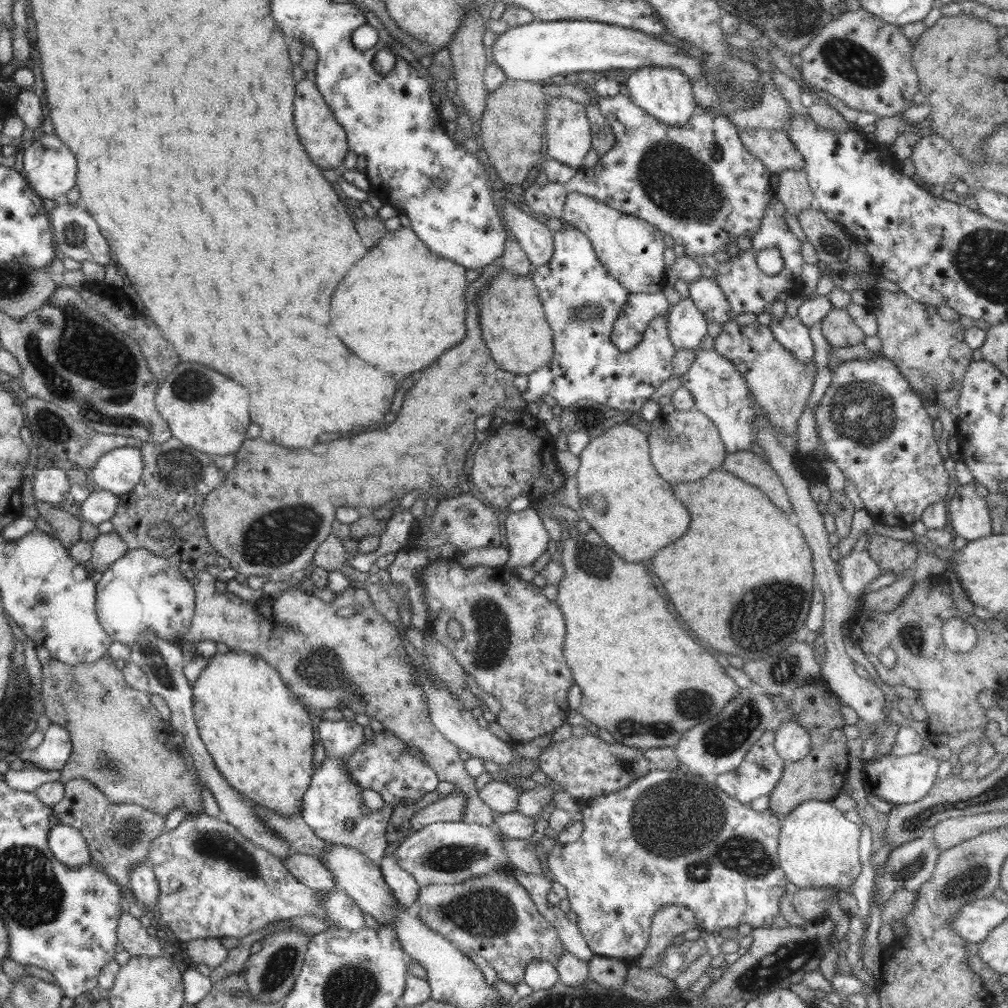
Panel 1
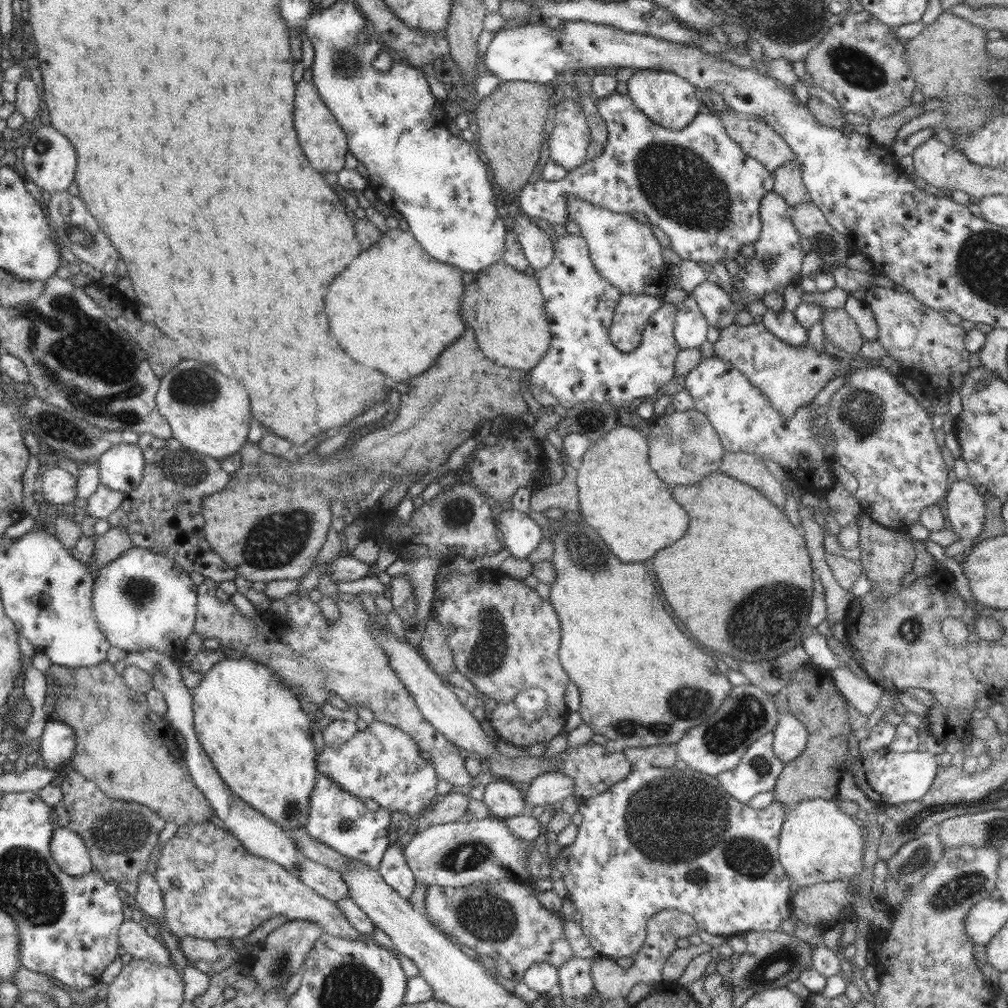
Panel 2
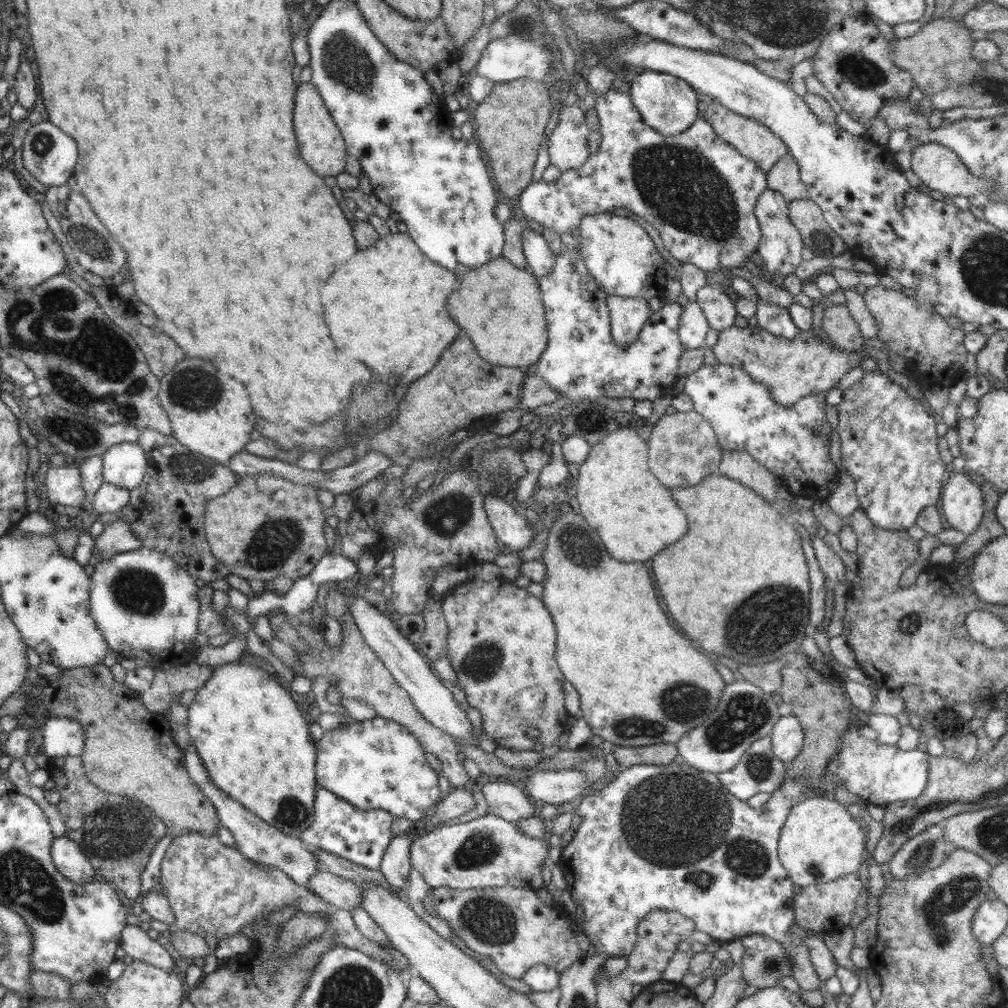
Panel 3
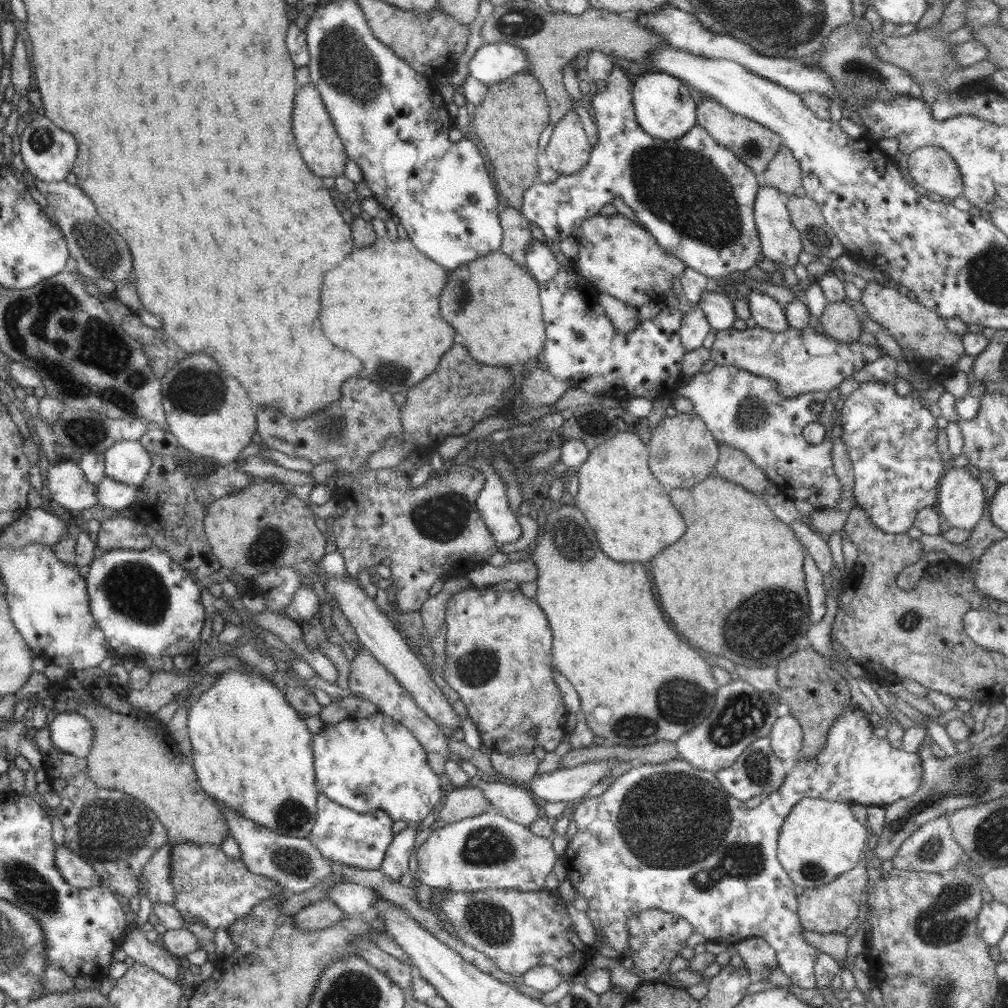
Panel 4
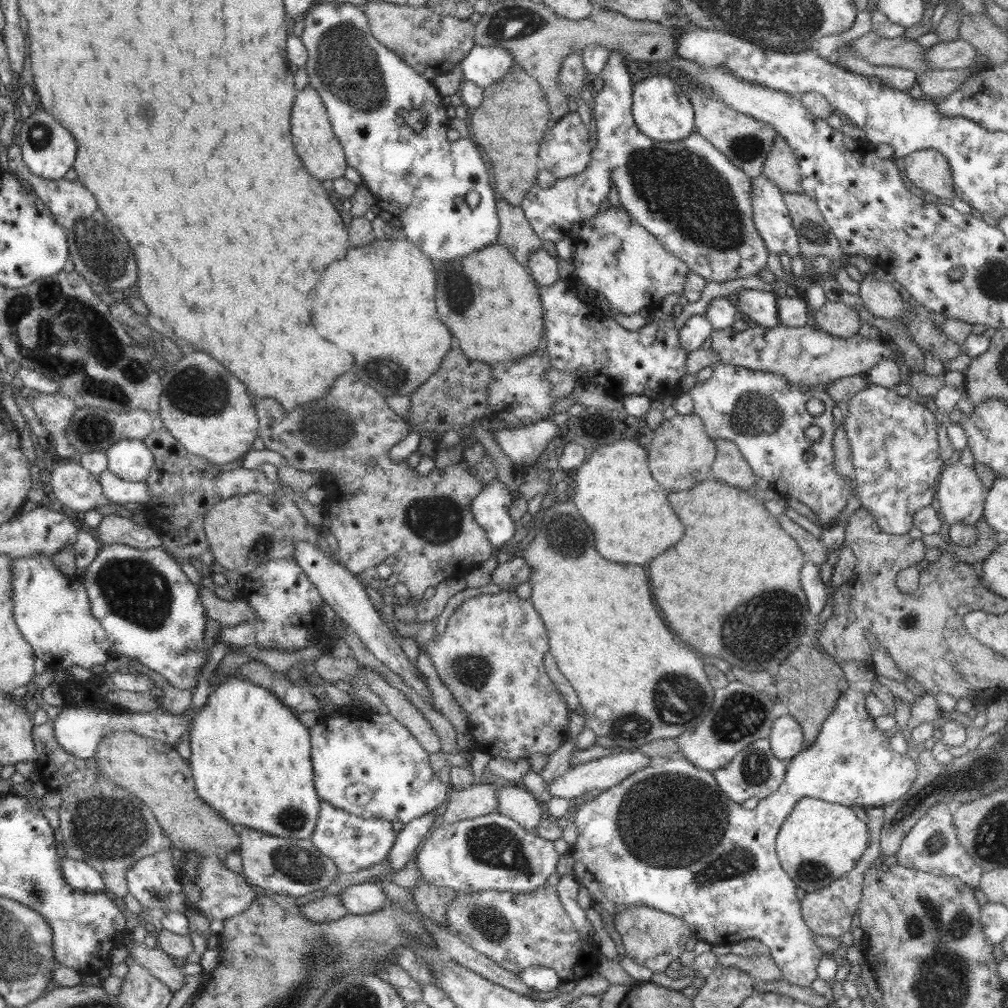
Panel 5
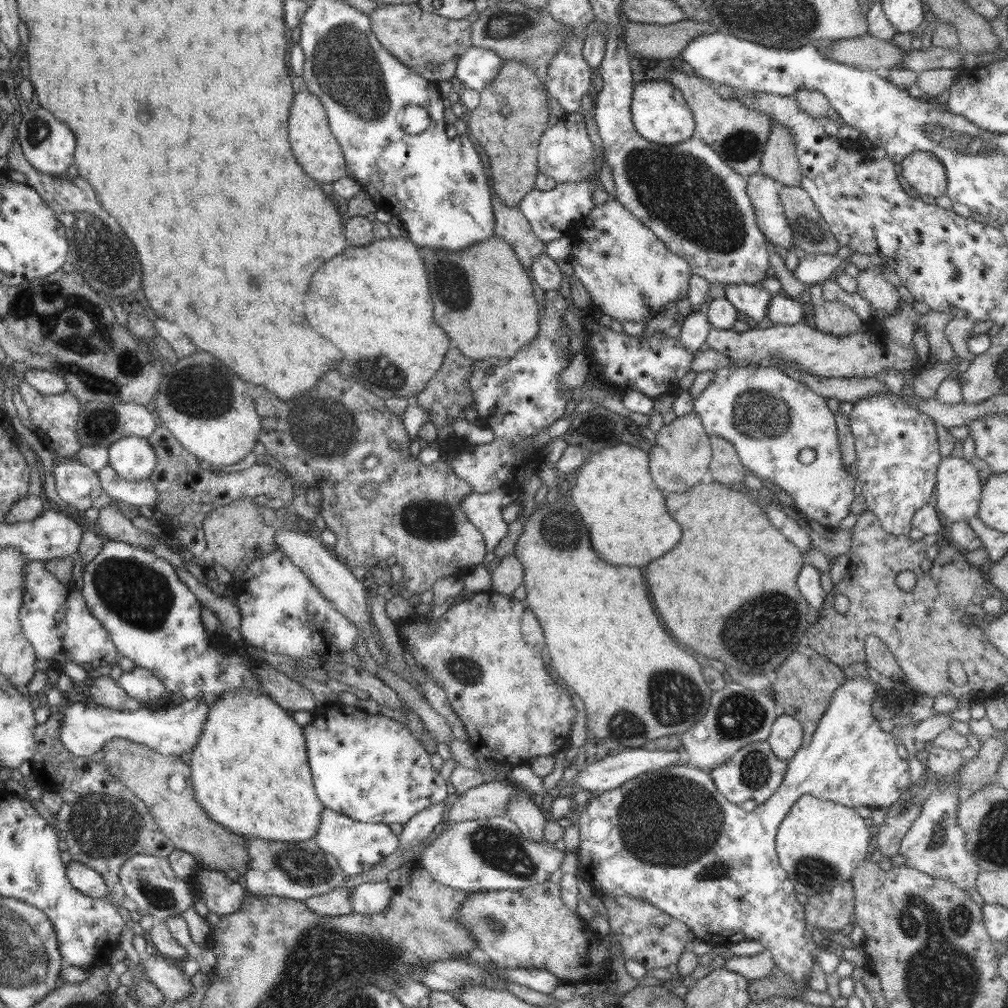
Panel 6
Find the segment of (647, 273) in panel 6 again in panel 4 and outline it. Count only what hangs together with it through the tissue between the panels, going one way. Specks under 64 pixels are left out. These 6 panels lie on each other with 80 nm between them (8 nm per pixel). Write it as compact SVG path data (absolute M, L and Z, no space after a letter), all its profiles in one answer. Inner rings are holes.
M619 213L613 216L598 214L584 220L580 226L580 235L576 239L579 244L577 268L580 268L580 272L584 274L588 282L592 283L592 287L630 306L640 307L666 295L675 285L672 280L681 277L687 267L682 260L662 250L655 238L644 227Z

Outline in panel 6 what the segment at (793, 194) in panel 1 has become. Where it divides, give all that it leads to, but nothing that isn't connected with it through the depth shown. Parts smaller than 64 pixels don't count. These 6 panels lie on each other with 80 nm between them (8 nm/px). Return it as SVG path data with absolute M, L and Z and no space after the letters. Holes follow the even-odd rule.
M771 123L770 136L761 158L761 173L770 176L778 185L800 187L802 174L796 142L780 123Z

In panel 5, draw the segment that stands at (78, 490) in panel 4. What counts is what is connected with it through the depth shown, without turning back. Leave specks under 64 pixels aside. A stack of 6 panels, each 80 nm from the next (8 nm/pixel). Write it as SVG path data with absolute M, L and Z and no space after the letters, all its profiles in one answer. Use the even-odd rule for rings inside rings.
M80 463L55 464L49 471L50 486L68 513L86 512L112 504L104 496L99 479Z

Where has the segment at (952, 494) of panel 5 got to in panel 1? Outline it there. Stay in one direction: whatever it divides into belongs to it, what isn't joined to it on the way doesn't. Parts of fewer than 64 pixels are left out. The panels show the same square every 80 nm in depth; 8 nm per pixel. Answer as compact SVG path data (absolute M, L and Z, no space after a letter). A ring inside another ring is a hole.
M974 482L958 486L952 498L948 498L949 524L952 524L951 531L955 536L962 536L967 541L992 534L987 502L978 496L975 486Z

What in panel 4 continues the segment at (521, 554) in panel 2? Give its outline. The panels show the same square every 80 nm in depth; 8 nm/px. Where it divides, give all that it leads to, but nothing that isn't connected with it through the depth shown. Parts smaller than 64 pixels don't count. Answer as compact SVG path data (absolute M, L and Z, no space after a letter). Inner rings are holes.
M484 455L474 456L472 466L485 476L483 489L476 501L480 518L498 545L518 540L521 535L521 524L508 504L505 482Z

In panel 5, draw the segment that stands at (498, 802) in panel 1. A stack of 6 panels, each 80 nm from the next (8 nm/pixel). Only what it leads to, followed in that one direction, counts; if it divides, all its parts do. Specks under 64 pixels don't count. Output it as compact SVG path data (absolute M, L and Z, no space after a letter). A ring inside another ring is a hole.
M499 786L497 812L515 820L522 828L536 832L536 827L545 817L542 805L532 792L517 786Z

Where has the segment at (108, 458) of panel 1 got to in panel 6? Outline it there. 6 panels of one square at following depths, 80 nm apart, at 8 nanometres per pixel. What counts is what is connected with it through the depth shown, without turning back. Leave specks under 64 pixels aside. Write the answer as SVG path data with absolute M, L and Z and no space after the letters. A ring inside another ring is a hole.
M125 436L109 447L109 465L122 478L148 479L157 465L156 453L150 443L139 436Z

